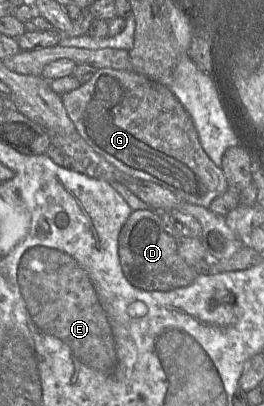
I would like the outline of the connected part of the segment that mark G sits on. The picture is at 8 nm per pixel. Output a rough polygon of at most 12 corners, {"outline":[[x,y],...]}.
{"outline":[[98,71],[61,95],[121,172],[209,207],[228,189],[170,89]]}

